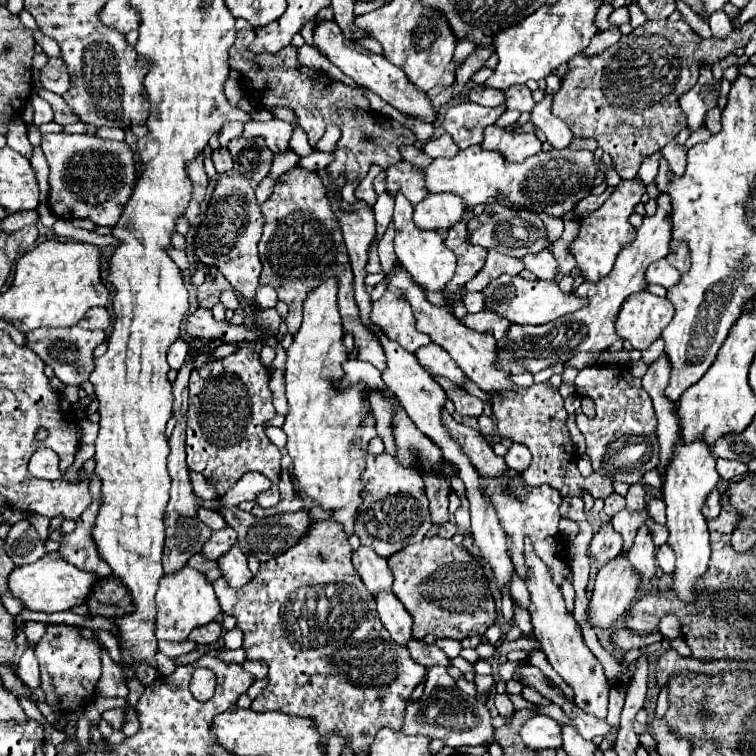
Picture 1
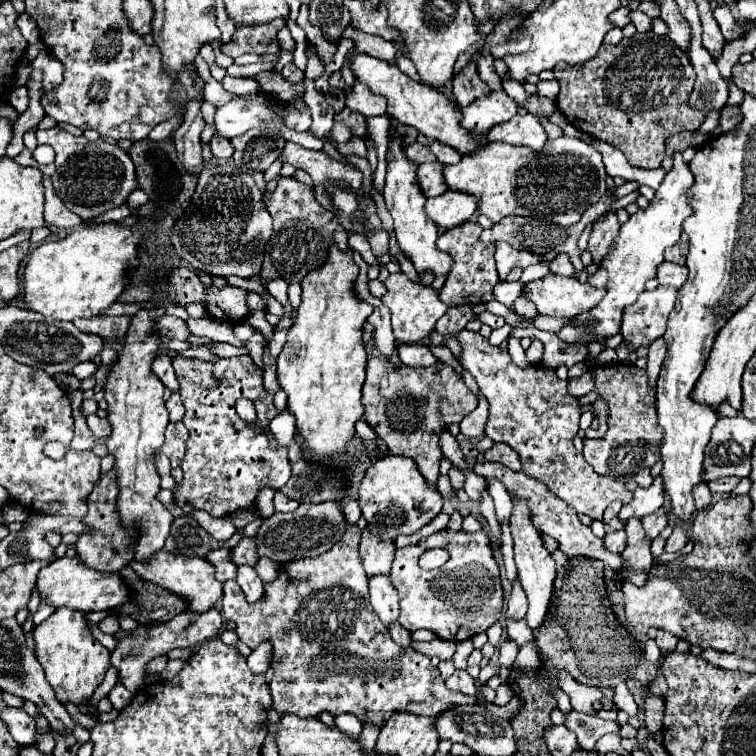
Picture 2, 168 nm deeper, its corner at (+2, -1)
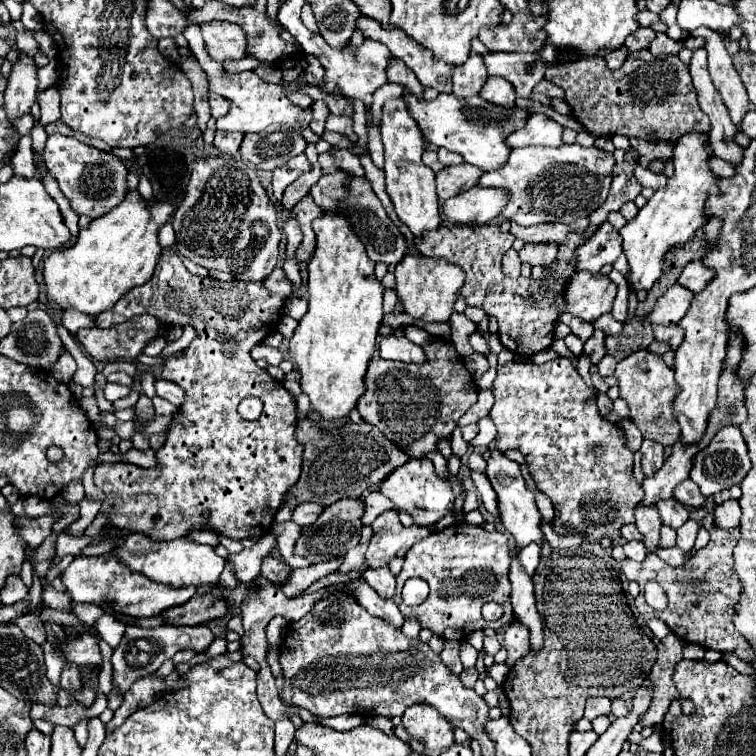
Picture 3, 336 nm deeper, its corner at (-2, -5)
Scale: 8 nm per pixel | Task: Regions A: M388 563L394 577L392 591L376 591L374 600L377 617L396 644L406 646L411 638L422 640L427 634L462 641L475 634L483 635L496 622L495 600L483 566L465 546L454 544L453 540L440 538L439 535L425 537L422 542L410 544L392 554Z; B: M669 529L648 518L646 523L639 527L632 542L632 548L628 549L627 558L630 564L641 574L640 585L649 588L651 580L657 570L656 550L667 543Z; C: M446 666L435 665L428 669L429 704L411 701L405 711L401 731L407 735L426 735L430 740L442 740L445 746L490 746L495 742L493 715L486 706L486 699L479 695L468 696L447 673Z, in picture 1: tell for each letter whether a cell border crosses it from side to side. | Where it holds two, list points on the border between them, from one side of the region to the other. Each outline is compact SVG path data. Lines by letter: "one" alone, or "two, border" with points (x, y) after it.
A: two, border (392, 591), (411, 617), (410, 632), (412, 637)
B: two, border (645, 523), (650, 527), (653, 543), (657, 548)
C: one

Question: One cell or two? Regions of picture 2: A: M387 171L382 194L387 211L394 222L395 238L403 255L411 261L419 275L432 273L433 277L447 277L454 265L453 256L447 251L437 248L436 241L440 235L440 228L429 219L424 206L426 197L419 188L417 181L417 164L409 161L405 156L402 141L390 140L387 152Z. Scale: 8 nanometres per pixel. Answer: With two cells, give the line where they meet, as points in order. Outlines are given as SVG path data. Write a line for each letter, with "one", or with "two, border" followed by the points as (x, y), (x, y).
A: one

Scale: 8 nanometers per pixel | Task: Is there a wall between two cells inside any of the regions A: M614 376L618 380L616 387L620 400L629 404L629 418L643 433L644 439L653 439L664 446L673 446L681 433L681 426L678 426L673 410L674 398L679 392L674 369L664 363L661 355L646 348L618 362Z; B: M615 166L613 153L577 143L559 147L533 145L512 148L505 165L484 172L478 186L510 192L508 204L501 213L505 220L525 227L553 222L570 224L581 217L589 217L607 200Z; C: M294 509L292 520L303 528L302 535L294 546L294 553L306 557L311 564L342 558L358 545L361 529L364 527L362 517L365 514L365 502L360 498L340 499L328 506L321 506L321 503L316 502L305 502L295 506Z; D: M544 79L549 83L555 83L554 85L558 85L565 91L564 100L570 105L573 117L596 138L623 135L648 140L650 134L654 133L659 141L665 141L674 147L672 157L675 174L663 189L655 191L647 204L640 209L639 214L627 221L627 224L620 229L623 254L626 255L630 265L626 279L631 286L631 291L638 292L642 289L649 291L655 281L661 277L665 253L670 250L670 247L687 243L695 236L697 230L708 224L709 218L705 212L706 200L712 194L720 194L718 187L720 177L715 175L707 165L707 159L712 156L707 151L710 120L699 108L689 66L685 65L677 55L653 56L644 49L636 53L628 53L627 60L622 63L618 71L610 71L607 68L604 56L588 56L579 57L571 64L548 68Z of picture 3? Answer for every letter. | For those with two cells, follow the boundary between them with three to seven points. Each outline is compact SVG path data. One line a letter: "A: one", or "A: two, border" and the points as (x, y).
A: one
B: one
C: two, border (326, 506), (311, 525), (302, 527)
D: two, border (707, 134), (693, 131), (685, 132), (675, 142), (674, 148)

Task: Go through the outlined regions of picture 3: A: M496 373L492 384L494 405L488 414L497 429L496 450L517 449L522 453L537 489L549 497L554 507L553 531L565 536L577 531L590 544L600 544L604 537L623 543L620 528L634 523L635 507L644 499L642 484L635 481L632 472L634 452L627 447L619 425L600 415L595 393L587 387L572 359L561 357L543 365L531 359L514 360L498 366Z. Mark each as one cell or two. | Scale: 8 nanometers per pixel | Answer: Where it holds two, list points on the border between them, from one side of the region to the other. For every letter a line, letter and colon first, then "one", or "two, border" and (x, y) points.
A: one

